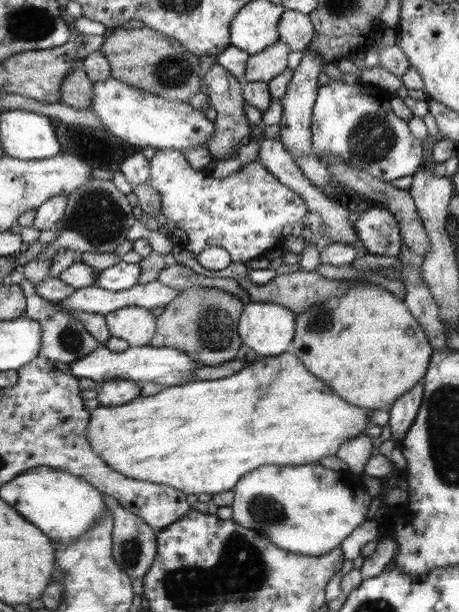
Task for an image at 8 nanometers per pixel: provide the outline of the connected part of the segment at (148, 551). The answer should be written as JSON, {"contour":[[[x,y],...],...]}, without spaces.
{"contour":[[[101,494],[113,518],[113,558],[130,578],[142,580],[157,553],[157,530],[126,510],[112,496]]]}

